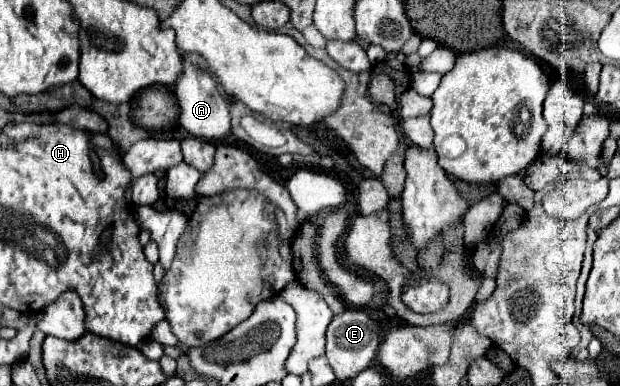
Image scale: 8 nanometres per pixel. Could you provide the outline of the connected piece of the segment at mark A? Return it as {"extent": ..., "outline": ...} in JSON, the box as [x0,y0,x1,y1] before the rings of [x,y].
{"extent":[176,61,230,141],"outline":[[[184,61],[182,63],[182,73],[180,73],[180,83],[176,85],[176,97],[180,103],[180,125],[192,135],[200,137],[206,141],[222,139],[224,135],[230,133],[230,115],[228,115],[228,103],[226,99],[218,93],[214,77],[200,69],[198,65]]]}

